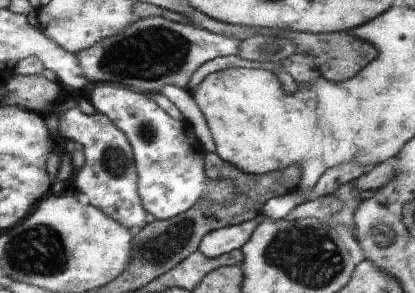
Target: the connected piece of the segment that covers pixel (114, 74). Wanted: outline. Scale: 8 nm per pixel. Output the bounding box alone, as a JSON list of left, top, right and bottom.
[74,16,242,94]

